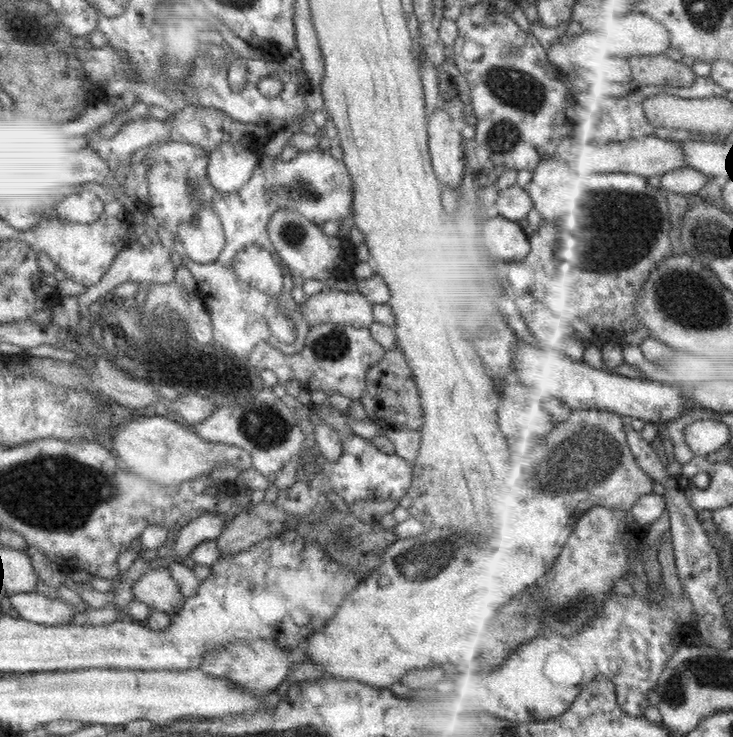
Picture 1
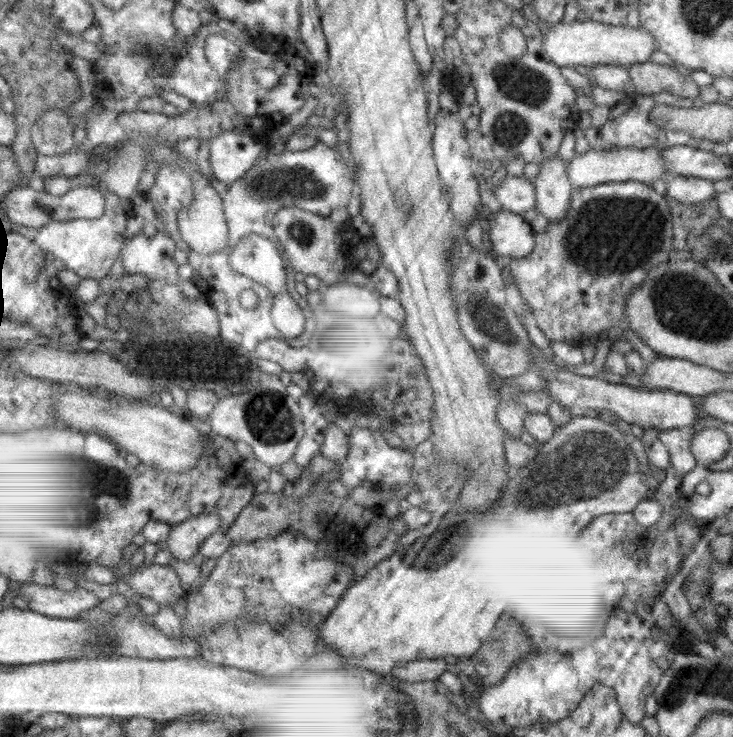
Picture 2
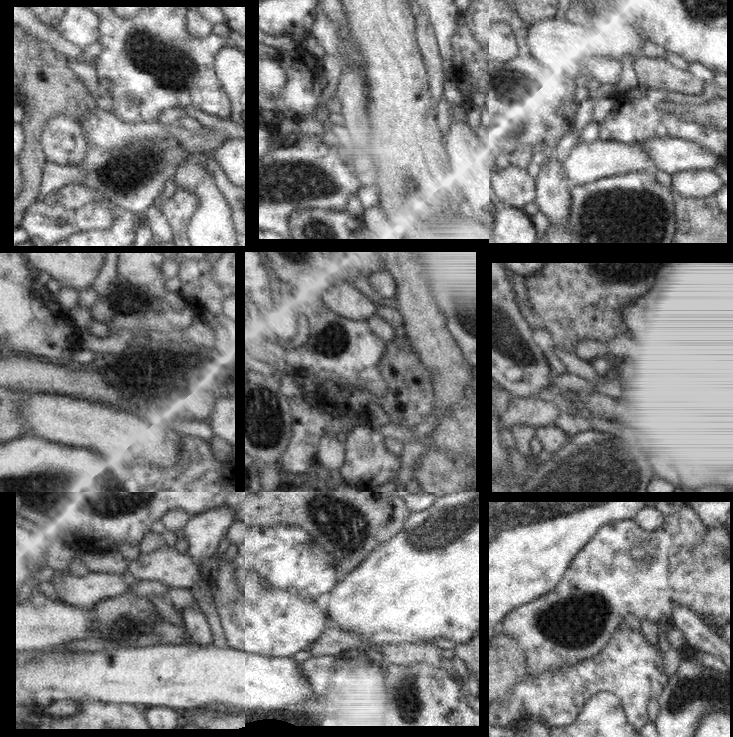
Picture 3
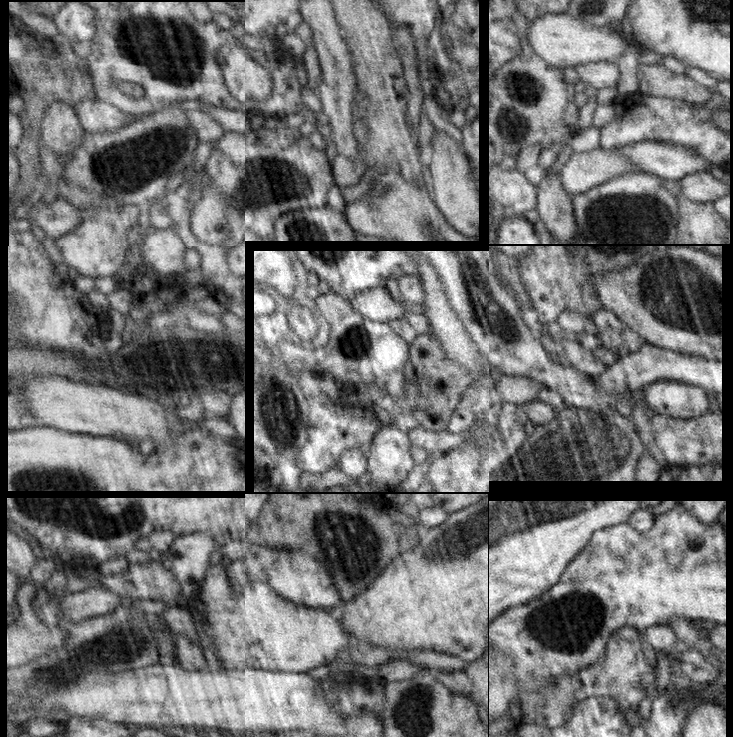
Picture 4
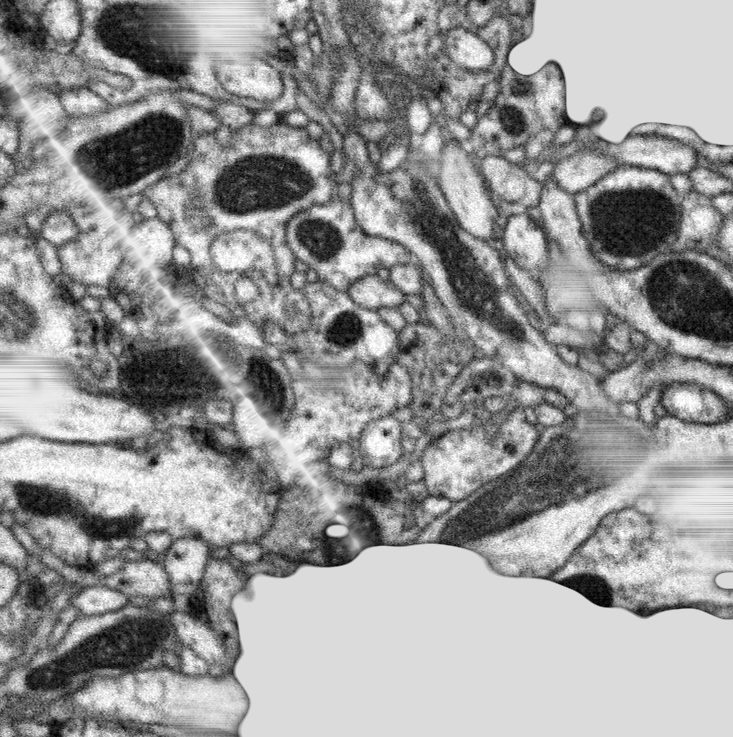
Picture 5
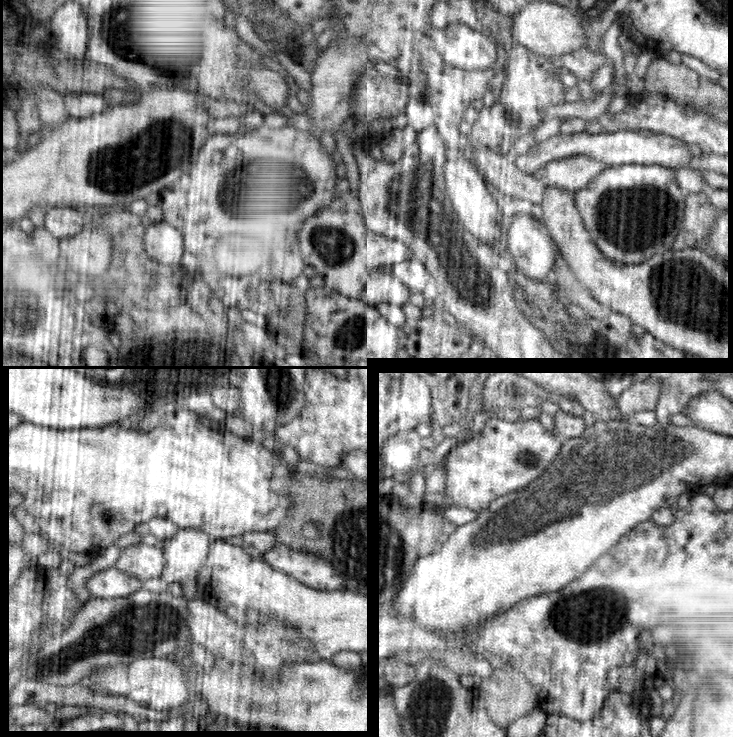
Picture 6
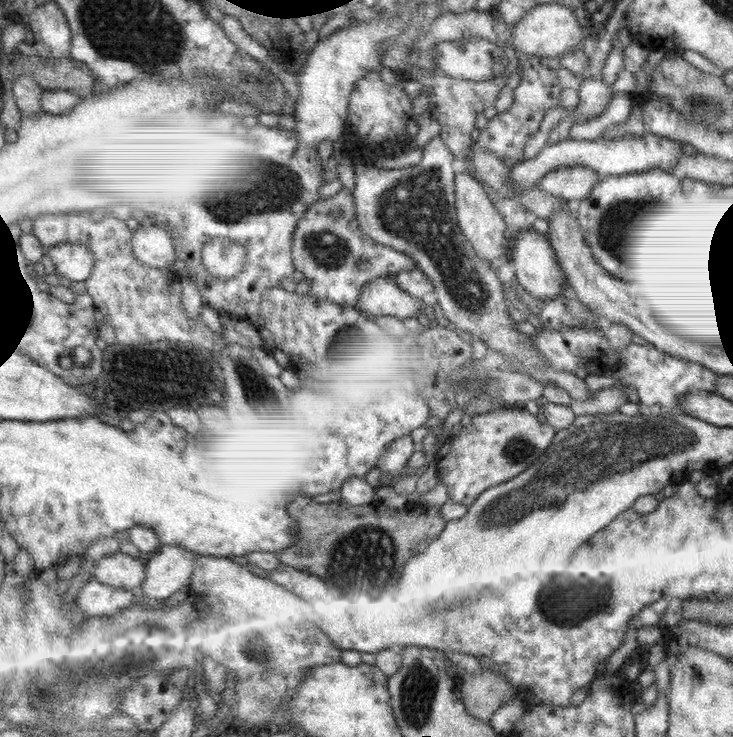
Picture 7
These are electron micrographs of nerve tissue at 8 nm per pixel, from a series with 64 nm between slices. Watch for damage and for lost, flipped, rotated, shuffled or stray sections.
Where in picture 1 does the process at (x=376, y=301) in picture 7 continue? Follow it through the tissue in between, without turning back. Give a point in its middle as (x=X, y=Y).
(x=352, y=309)

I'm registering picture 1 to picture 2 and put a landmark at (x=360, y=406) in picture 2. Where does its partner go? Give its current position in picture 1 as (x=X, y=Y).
(x=358, y=414)

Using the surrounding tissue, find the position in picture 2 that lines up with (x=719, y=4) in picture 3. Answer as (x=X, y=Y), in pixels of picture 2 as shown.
(x=721, y=11)

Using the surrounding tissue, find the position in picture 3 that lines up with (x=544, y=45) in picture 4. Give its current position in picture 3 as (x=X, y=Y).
(x=538, y=48)

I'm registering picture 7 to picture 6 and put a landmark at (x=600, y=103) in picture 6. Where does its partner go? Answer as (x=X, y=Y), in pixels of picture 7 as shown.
(x=604, y=106)

